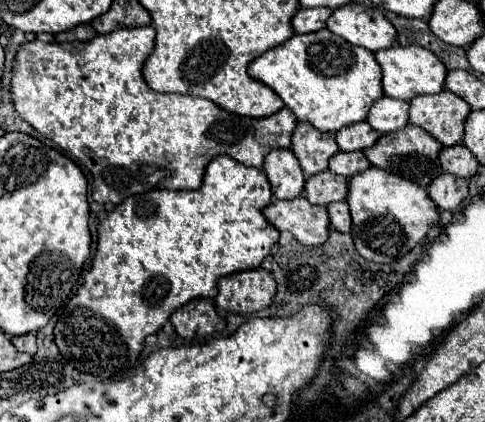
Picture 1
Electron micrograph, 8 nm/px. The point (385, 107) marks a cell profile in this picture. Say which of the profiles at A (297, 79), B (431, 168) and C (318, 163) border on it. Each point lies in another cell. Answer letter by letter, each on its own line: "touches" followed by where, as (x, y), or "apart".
A: touches (371, 106)
B: touches (395, 130)
C: apart

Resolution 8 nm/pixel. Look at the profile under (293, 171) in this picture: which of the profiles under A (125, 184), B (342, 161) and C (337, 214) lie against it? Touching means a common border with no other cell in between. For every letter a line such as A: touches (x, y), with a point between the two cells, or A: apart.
A: touches (271, 150)
B: apart
C: apart

